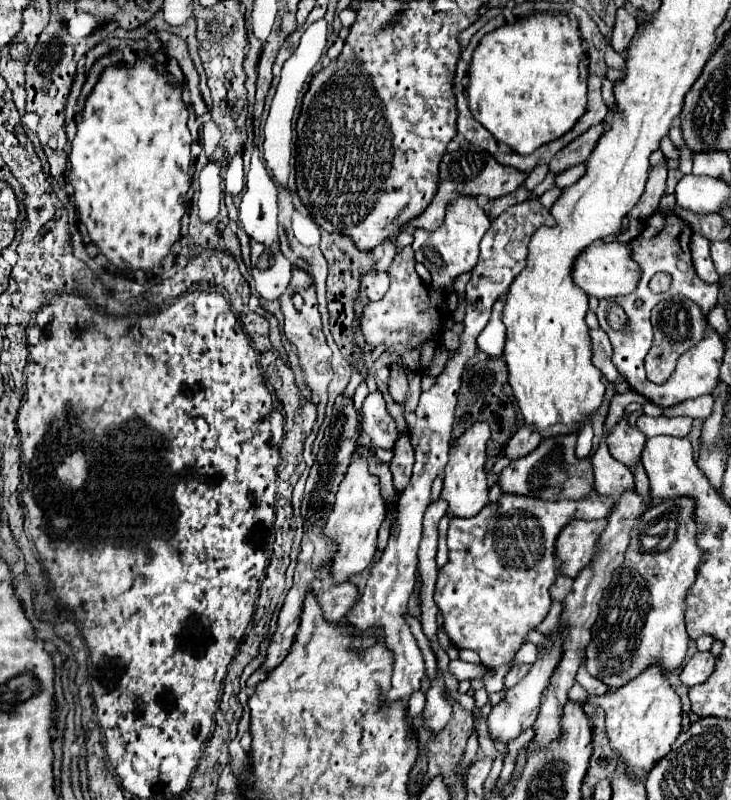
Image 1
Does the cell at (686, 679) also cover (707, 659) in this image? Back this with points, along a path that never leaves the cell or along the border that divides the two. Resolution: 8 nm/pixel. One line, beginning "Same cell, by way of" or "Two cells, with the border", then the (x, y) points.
Same cell, by way of (697, 670)

